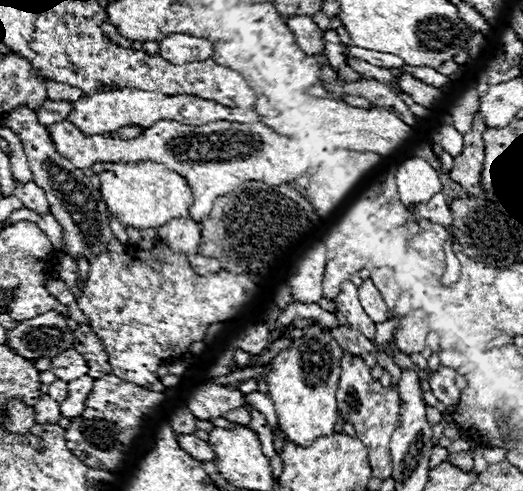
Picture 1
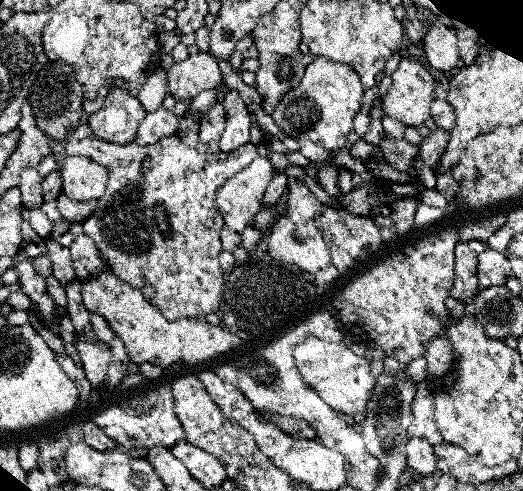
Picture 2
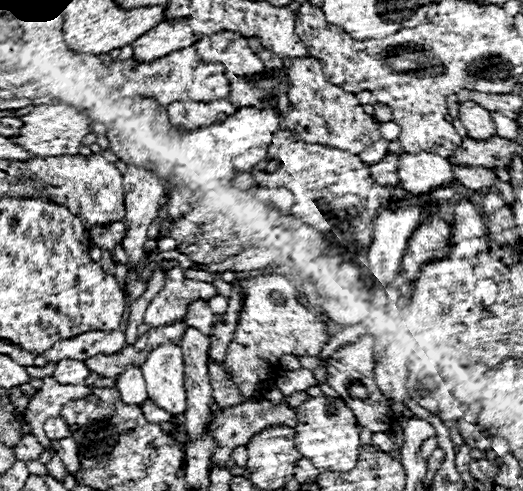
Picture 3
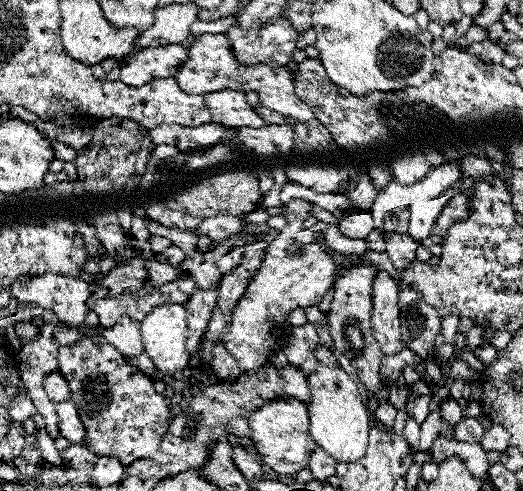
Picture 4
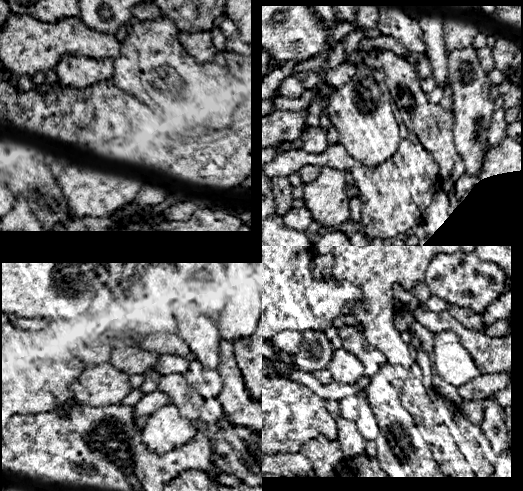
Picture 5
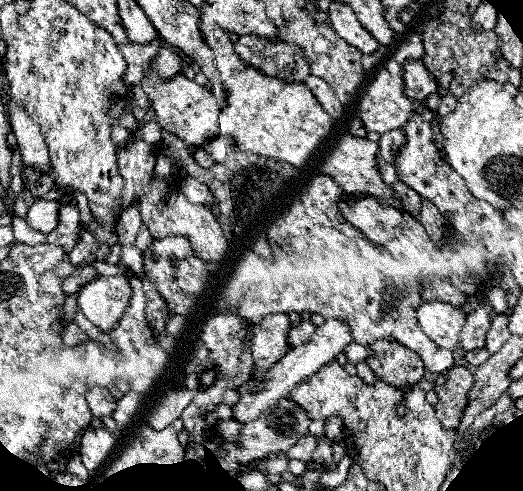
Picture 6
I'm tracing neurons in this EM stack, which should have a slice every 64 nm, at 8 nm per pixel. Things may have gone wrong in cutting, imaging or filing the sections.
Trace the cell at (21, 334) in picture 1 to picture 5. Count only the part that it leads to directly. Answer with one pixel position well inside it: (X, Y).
(318, 351)

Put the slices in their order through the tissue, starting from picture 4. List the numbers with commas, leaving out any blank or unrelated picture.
4, 3, 6, 5, 2, 1

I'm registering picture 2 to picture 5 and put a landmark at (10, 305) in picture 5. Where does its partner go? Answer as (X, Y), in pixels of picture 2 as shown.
(70, 388)

